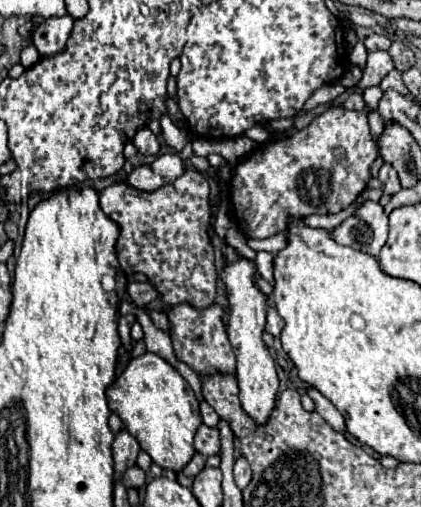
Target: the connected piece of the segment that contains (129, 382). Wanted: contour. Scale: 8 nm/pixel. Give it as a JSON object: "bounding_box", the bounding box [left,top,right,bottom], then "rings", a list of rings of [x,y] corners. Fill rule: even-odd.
{"bounding_box":[106,353,202,471],"rings":[[[144,353],[128,363],[128,367],[116,377],[116,381],[106,389],[106,399],[108,407],[122,419],[124,427],[130,431],[130,435],[140,443],[140,447],[154,459],[156,465],[162,469],[172,469],[180,471],[194,455],[194,433],[198,425],[202,425],[200,409],[198,409],[198,399],[190,385],[184,381],[184,377],[170,365],[166,363],[160,355],[156,353]]]}

